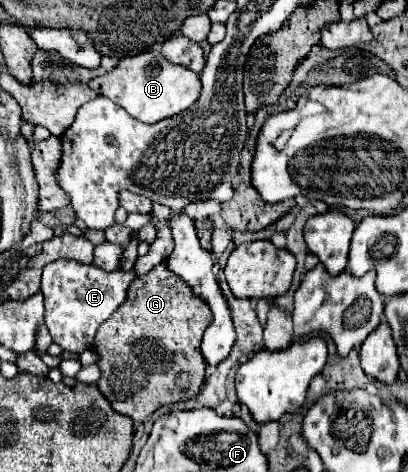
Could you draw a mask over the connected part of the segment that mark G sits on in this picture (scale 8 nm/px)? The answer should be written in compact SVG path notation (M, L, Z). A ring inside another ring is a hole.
M166 262L154 266L148 274L136 278L128 288L126 302L116 308L116 312L104 320L96 332L94 350L100 356L98 366L102 376L98 380L100 392L110 394L110 404L118 414L126 414L130 418L146 418L146 406L168 406L174 402L182 402L182 390L188 390L188 400L194 398L204 380L204 358L200 356L200 340L208 324L212 322L212 312L200 296L192 292L188 284L180 276L168 270Z

